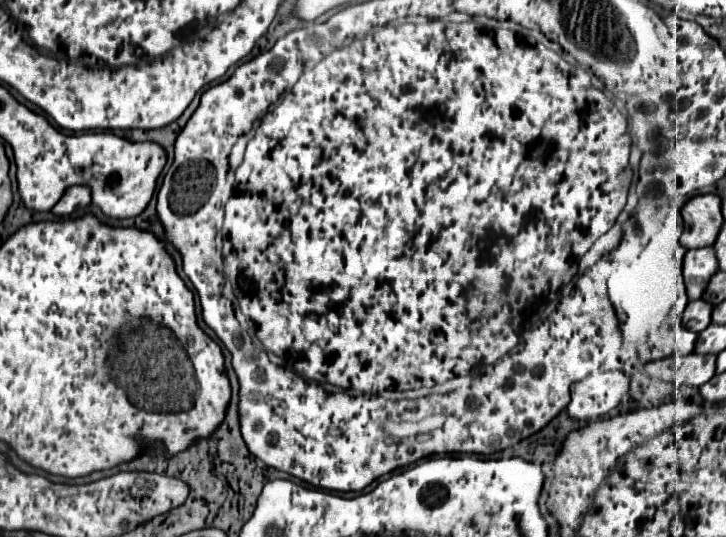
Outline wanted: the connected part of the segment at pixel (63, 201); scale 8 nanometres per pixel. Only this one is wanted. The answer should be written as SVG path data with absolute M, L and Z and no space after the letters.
M70 186L64 196L56 202L52 212L56 216L70 216L78 210L84 210L90 204L90 190L86 186Z

